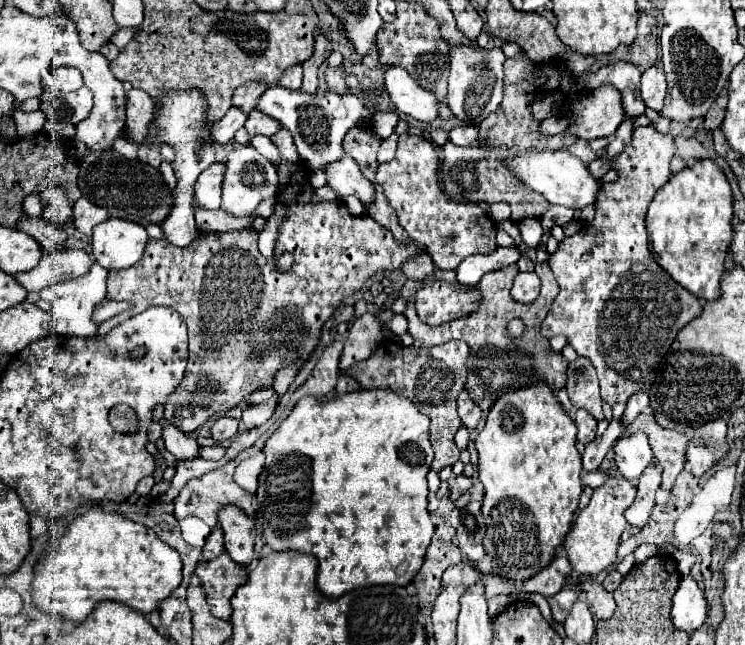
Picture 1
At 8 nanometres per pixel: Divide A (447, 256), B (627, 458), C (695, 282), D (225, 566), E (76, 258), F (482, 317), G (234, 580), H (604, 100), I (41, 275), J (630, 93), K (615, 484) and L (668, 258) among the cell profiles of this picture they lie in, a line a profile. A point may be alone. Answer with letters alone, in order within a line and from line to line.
A
B
C L
D G
E I
F
H
J
K

